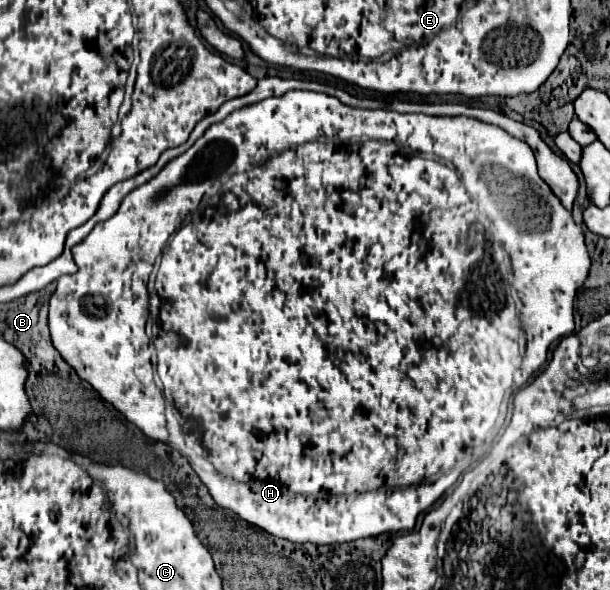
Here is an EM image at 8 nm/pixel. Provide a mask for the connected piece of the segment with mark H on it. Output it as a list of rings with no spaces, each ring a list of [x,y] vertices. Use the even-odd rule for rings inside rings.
[[[292,90],[292,92],[286,92],[284,96],[268,98],[260,104],[246,106],[242,110],[232,112],[222,122],[210,126],[204,132],[204,136],[198,138],[196,144],[192,148],[188,148],[180,158],[170,160],[160,170],[158,176],[154,176],[150,182],[146,182],[140,188],[136,188],[134,192],[130,192],[122,200],[118,212],[112,218],[108,218],[106,222],[100,222],[78,246],[74,246],[72,252],[74,252],[74,262],[78,266],[78,272],[72,274],[72,276],[62,276],[58,280],[56,292],[50,298],[50,334],[52,334],[54,348],[60,352],[60,356],[76,370],[76,374],[82,380],[92,384],[92,388],[98,390],[100,396],[106,402],[110,402],[132,424],[136,424],[148,438],[168,442],[172,448],[180,450],[188,458],[190,466],[200,476],[200,480],[206,484],[206,488],[210,490],[210,494],[212,494],[212,498],[216,500],[218,506],[236,512],[242,520],[246,520],[254,526],[260,526],[262,530],[266,530],[266,532],[270,532],[278,538],[298,542],[298,544],[306,544],[306,542],[310,542],[310,544],[342,544],[342,542],[352,542],[352,540],[358,540],[358,538],[378,536],[378,534],[384,534],[384,532],[412,530],[414,524],[416,524],[418,514],[428,510],[458,480],[458,476],[470,464],[482,459],[489,452],[492,445],[495,444],[495,441],[499,440],[495,439],[497,438],[495,436],[500,437],[504,433],[512,417],[514,406],[513,401],[509,400],[513,400],[517,391],[527,384],[532,374],[538,368],[542,368],[542,364],[546,362],[546,354],[548,354],[550,344],[564,338],[566,334],[574,332],[574,298],[576,298],[578,288],[584,286],[584,280],[586,280],[588,270],[590,270],[590,256],[588,256],[588,250],[586,250],[586,244],[584,244],[584,232],[582,232],[580,226],[576,226],[572,222],[572,214],[560,204],[560,200],[554,196],[550,186],[538,176],[534,152],[530,150],[530,146],[526,142],[506,134],[498,126],[484,124],[480,120],[466,118],[466,116],[438,118],[438,116],[426,116],[426,114],[398,114],[398,112],[390,112],[390,110],[364,110],[364,108],[346,106],[340,100],[336,100],[332,96],[326,96],[326,94],[302,92],[302,90]],[[174,228],[180,230],[180,236],[184,236],[184,248],[186,248],[182,252],[184,284],[158,284],[156,290],[158,290],[158,296],[160,296],[160,304],[176,304],[176,306],[174,306],[174,312],[168,310],[166,316],[160,316],[158,336],[154,340],[150,340],[148,334],[146,334],[146,322],[148,322],[148,314],[150,314],[148,312],[148,290],[150,292],[154,291],[155,279],[149,279],[148,281],[148,278],[150,278],[152,266],[154,266],[153,275],[157,273],[161,262],[161,255],[158,256],[158,254],[162,252],[168,238],[176,232]],[[420,360],[426,360],[428,368],[420,370]],[[154,372],[158,372],[158,376],[160,376],[162,390],[154,382]]]

